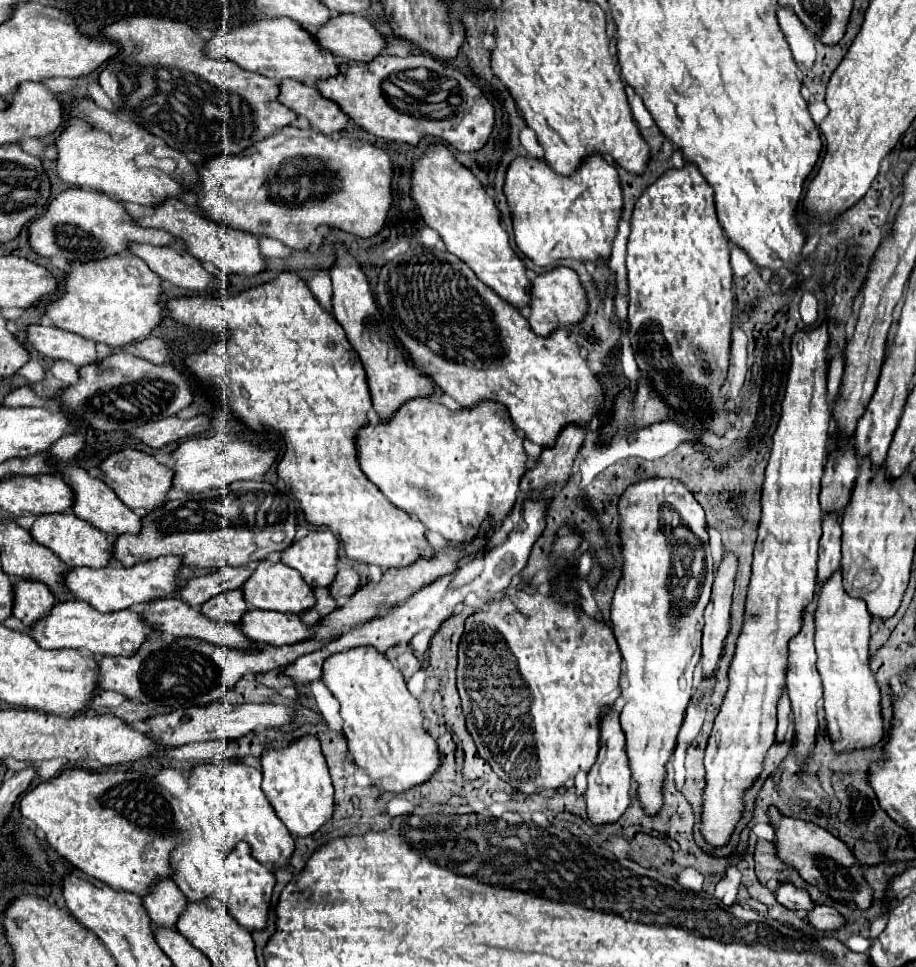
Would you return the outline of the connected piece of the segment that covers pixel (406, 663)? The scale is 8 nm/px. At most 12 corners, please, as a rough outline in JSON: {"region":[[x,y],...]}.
{"region":[[405,652],[397,658],[397,668],[403,678],[409,680],[421,662],[413,652]]}

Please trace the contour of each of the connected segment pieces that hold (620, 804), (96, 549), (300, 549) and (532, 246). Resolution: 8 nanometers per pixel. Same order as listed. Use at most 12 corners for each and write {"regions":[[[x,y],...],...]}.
{"regions":[[[619,714],[601,718],[601,750],[585,792],[593,824],[617,822],[631,804]],[[69,512],[39,516],[31,536],[69,568],[113,560],[107,534]],[[313,530],[281,552],[307,586],[331,586],[339,540]],[[517,158],[505,176],[517,248],[537,266],[611,258],[617,168],[569,178]]]}

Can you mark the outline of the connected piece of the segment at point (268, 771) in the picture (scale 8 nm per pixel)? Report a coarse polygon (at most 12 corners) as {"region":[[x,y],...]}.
{"region":[[315,736],[261,758],[263,792],[293,838],[333,816]]}

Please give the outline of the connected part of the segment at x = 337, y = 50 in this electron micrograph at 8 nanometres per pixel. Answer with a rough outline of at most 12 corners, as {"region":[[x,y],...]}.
{"region":[[339,14],[317,42],[339,58],[369,62],[387,48],[367,18]]}

